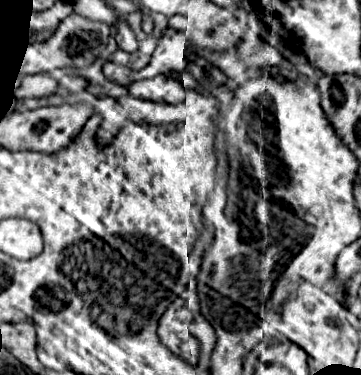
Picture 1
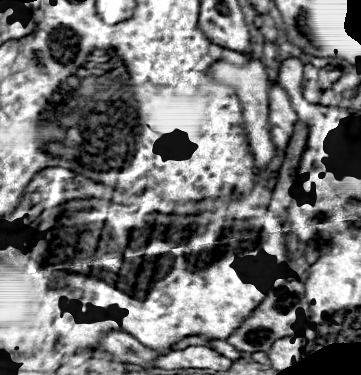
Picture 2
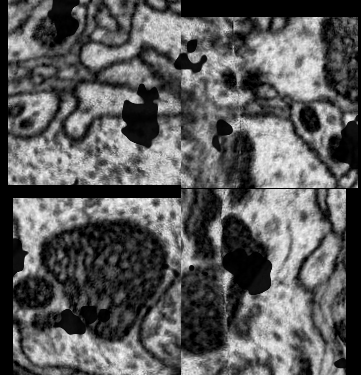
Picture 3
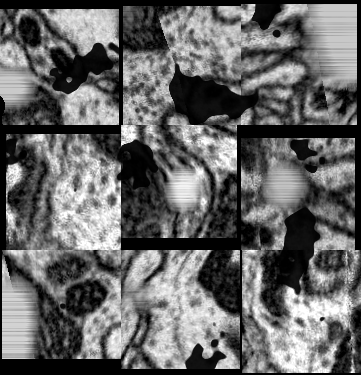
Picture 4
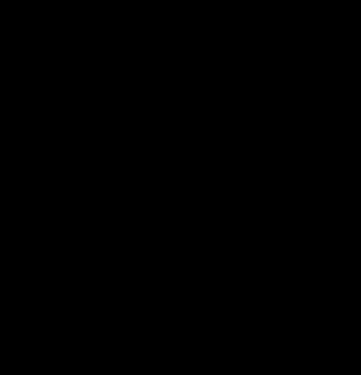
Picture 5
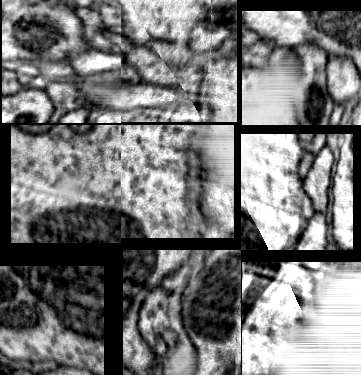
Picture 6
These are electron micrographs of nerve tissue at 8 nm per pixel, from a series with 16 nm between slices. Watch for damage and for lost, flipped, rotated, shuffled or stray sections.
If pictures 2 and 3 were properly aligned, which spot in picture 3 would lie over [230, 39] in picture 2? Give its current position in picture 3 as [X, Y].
[46, 108]

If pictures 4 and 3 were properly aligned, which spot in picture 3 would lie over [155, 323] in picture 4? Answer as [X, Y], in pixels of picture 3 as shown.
[311, 194]

